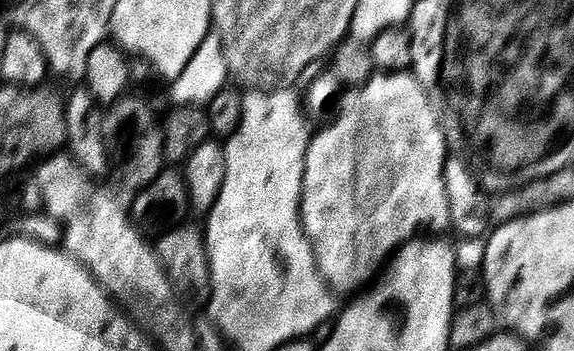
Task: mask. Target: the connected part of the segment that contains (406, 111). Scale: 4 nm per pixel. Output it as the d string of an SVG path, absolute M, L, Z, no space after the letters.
M378 72L372 76L370 81L361 86L351 87L346 93L348 94L345 97L341 97L338 113L325 125L328 127L318 131L317 134L315 131L308 143L308 155L304 161L304 187L300 197L300 219L304 225L304 235L308 237L308 243L312 245L312 251L316 257L316 267L320 269L320 275L337 295L352 296L363 291L366 284L371 283L381 273L382 267L395 255L396 251L419 235L416 234L419 230L449 229L452 217L444 178L445 164L450 157L450 151L448 151L446 134L428 96L429 91L423 82L410 72Z

